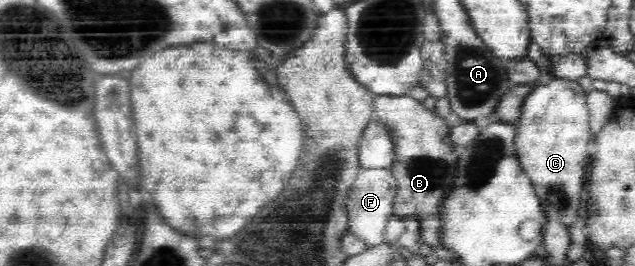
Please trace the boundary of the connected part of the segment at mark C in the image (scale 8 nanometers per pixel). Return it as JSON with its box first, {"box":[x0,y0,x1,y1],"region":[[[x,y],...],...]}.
{"box":[515,78,591,225],"region":[[[553,78],[547,85],[539,85],[529,92],[525,98],[525,105],[521,109],[515,139],[516,156],[520,161],[521,169],[529,175],[529,180],[533,183],[535,194],[540,201],[541,207],[545,211],[548,219],[560,221],[565,225],[571,225],[577,221],[577,209],[583,205],[581,197],[583,191],[583,163],[589,165],[591,157],[591,128],[588,111],[587,91],[585,91],[578,81],[567,81],[565,79]]]}

